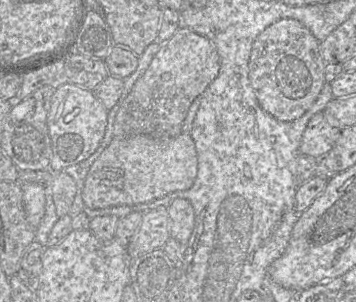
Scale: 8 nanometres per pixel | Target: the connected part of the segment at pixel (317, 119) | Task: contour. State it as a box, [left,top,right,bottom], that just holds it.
[300,111,339,159]

